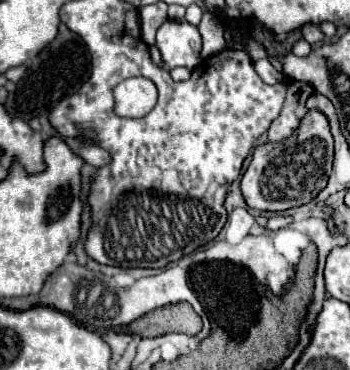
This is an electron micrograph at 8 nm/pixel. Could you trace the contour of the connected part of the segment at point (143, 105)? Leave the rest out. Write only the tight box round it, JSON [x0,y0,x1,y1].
[115,84,157,118]

